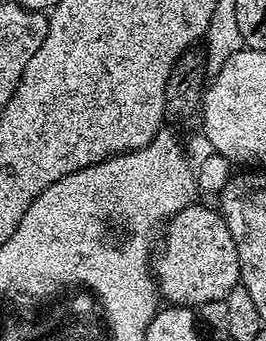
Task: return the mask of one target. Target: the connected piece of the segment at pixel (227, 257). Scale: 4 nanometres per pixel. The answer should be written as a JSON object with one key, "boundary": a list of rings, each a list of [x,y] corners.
{"boundary":[[[193,202],[167,221],[164,245],[154,260],[154,277],[159,295],[172,306],[199,306],[225,300],[240,284],[240,267],[234,240],[219,211]]]}

